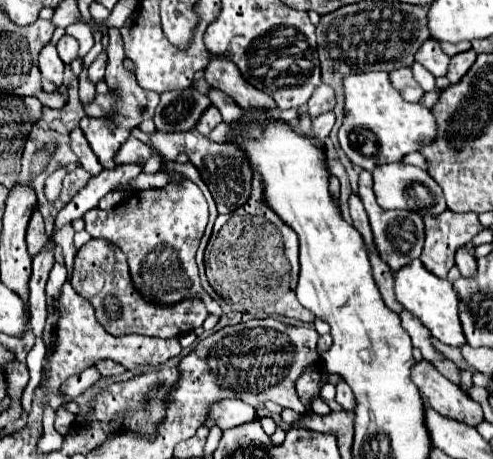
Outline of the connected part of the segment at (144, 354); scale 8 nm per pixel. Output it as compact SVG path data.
M66 281L66 285L62 285L62 293L58 299L58 313L60 313L60 317L58 317L58 329L56 329L56 347L54 347L54 353L44 363L44 369L42 369L44 379L40 383L40 389L44 393L54 393L64 399L62 407L58 407L58 411L56 411L56 423L54 423L56 431L62 435L68 435L76 421L76 415L66 409L66 401L68 401L66 395L60 391L62 383L68 377L80 375L84 369L92 367L98 359L112 359L112 361L124 365L128 371L146 371L146 369L166 363L168 359L180 355L180 351L182 351L178 337L162 339L162 337L148 337L148 335L138 335L138 333L128 333L128 335L116 337L116 335L106 333L104 327L96 321L94 307L88 301L84 301L84 297L78 297L78 293L70 285L70 281Z

